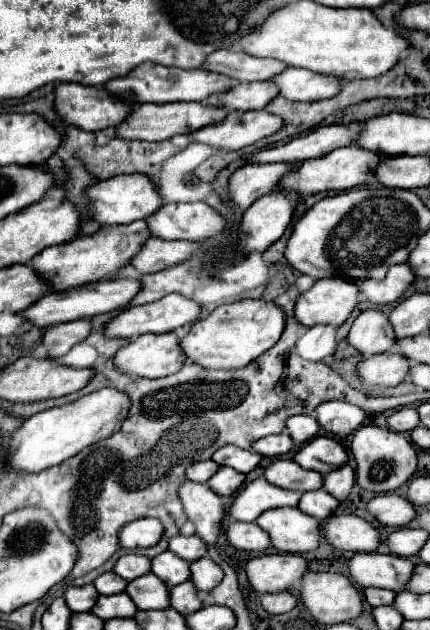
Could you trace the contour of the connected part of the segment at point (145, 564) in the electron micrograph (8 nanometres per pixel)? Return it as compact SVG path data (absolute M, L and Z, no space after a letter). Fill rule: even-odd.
M138 554L120 556L112 568L112 572L116 572L118 576L122 576L128 582L138 578L138 576L148 574L148 570L150 570L150 560L146 556L138 556Z

